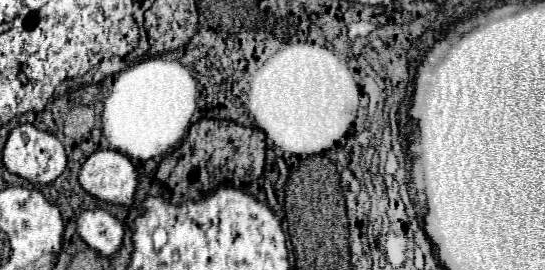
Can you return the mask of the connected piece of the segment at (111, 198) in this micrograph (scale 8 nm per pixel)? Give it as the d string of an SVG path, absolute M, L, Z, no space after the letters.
M95 150L79 170L79 184L99 200L131 206L137 170L121 152Z

